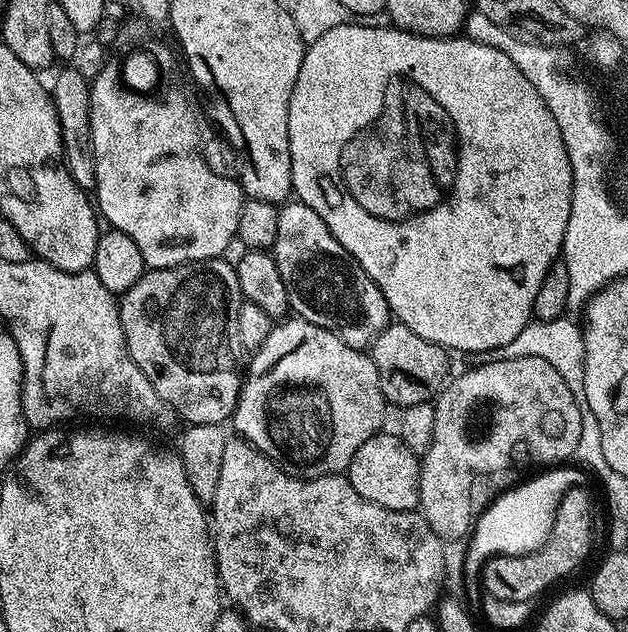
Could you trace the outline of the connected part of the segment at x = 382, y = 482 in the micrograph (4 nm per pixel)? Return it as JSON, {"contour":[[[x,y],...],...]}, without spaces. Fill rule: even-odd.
{"contour":[[[379,432],[373,434],[352,456],[348,477],[352,488],[364,496],[372,504],[380,504],[389,510],[419,509],[418,504],[418,472],[420,469],[419,455],[415,454],[408,444],[404,444],[397,433]]]}

